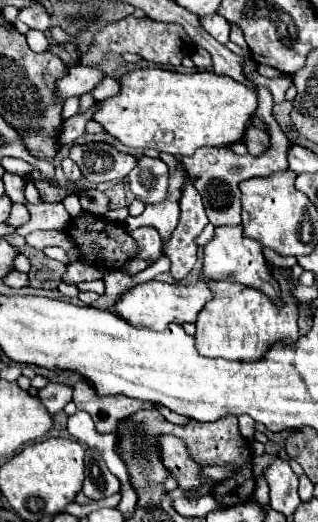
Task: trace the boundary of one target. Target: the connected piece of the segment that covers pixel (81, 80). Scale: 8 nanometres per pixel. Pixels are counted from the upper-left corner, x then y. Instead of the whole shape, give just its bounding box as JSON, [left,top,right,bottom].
[57,66,105,100]

